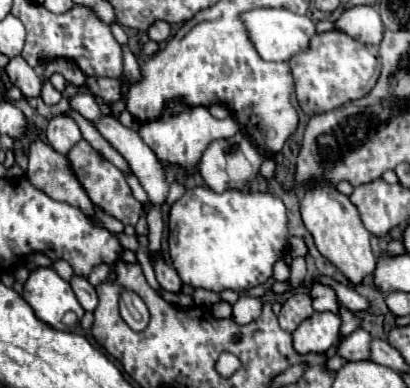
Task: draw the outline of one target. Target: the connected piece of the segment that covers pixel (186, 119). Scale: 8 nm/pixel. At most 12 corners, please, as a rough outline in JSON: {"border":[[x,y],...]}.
{"border":[[171,100],[139,134],[161,162],[195,168],[209,142],[241,130]]}

